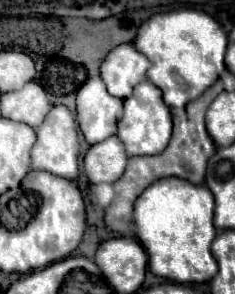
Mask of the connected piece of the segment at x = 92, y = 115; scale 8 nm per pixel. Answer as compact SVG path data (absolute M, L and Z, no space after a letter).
M96 75L78 89L76 115L88 145L100 143L116 133L116 123L122 117L122 99L112 97Z

